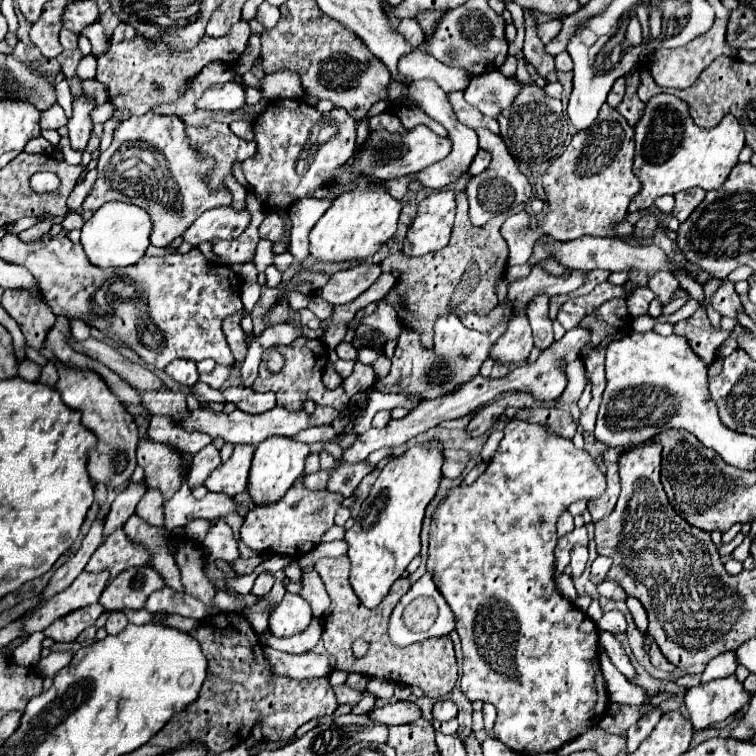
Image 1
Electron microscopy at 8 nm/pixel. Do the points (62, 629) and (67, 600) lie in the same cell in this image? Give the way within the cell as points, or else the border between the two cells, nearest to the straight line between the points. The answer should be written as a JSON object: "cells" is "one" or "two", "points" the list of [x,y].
{"cells":"two","points":[[43,633],[51,624],[53,624],[53,622],[60,620],[63,616],[68,616],[71,612],[98,603]]}

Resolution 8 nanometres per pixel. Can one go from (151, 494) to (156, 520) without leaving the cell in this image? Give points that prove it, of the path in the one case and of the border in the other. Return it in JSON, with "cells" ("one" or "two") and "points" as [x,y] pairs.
{"cells":"one","points":[[150,507]]}

